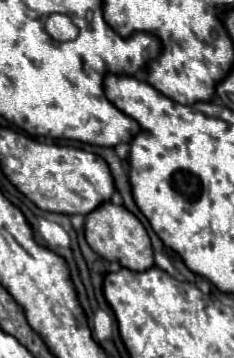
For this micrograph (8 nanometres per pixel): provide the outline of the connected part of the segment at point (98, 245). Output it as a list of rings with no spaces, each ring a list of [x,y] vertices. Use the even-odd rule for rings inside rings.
[[[103,202],[93,212],[89,212],[85,216],[85,238],[87,238],[87,244],[99,256],[103,256],[111,262],[119,262],[121,266],[125,266],[129,270],[143,272],[155,264],[151,240],[147,236],[145,226],[125,206],[119,206],[113,202]]]

